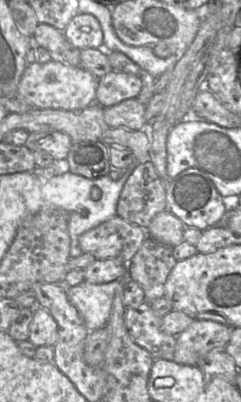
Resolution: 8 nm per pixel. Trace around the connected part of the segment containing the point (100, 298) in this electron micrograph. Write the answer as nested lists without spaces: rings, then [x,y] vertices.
[[[83,281],[74,287],[66,287],[68,300],[78,310],[90,332],[107,324],[115,292],[122,281],[102,284]]]

